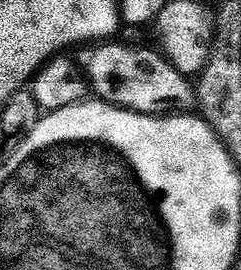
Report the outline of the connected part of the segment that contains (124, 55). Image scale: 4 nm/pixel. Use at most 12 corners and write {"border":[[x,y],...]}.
{"border":[[81,49],[101,102],[135,114],[197,109],[193,83],[163,53]]}

